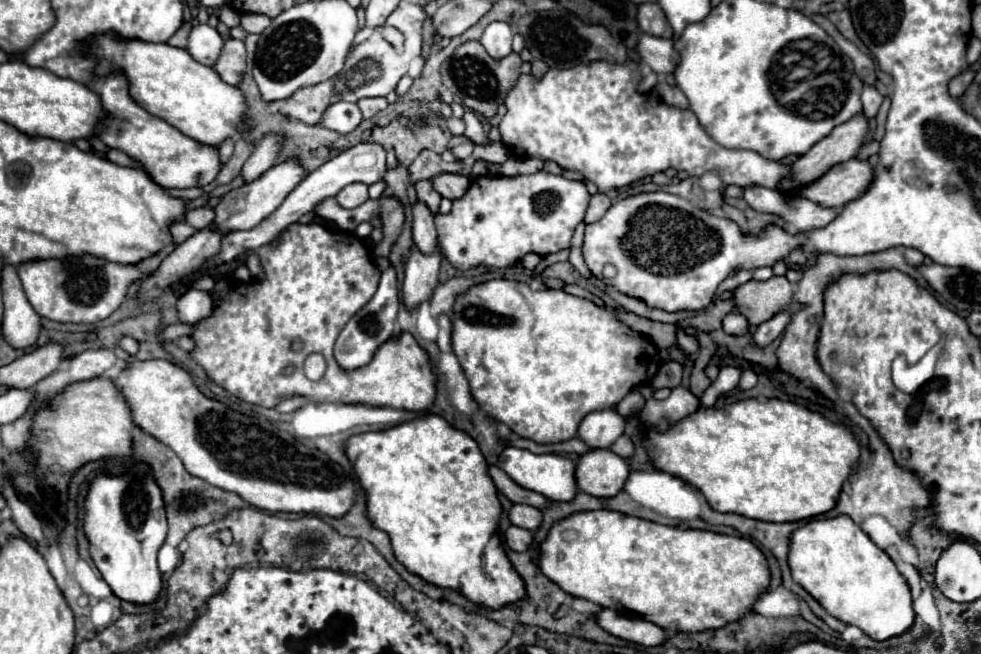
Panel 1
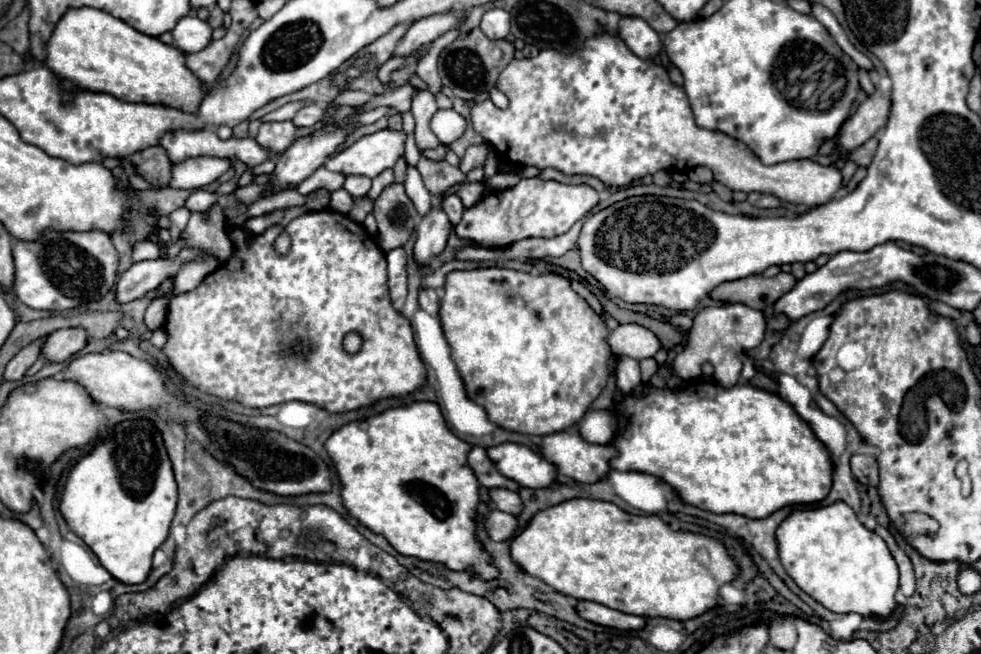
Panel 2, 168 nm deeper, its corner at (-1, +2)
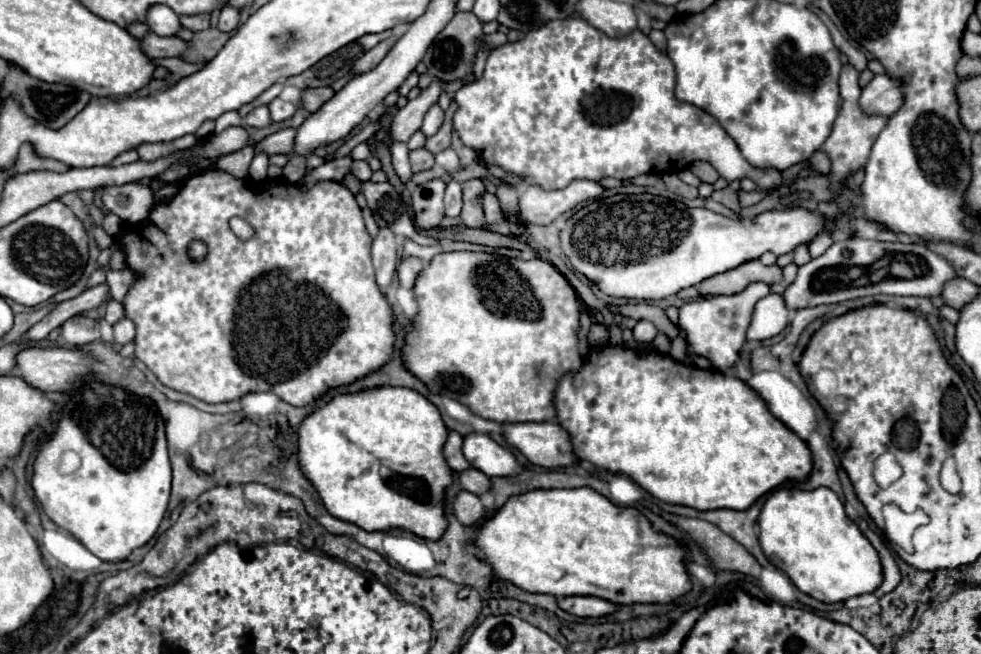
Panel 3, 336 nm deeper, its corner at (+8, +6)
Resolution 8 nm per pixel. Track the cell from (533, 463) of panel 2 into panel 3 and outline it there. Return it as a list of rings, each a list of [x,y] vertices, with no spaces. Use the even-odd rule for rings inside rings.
[[[468,434],[464,436],[462,446],[464,458],[470,462],[470,466],[478,468],[486,476],[512,476],[514,472],[520,472],[522,466],[516,462],[514,454],[500,444],[496,444],[488,434]]]

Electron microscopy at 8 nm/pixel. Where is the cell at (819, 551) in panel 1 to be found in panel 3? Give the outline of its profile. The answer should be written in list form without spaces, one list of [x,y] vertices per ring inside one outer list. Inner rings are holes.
[[[778,488],[758,516],[760,544],[766,558],[782,570],[794,586],[826,604],[844,602],[852,596],[872,592],[882,584],[882,564],[858,526],[846,516],[844,504],[830,488]]]

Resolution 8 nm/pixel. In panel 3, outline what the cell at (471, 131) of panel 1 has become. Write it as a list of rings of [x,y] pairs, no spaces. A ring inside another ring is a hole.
[[[434,104],[434,106],[426,112],[420,130],[424,132],[424,136],[434,136],[434,134],[438,132],[438,128],[442,126],[442,122],[444,122],[444,112],[442,112],[442,108],[440,108],[438,104]]]

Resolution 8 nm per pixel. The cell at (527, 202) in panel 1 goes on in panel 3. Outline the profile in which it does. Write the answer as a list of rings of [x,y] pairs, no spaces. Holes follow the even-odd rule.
[[[574,180],[562,190],[542,190],[540,186],[522,186],[520,212],[522,222],[550,224],[576,204],[598,198],[604,188],[594,180]]]

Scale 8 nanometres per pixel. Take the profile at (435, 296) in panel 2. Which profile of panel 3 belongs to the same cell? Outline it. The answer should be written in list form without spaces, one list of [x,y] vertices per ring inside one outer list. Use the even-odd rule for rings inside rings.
[[[406,256],[406,258],[402,258],[400,264],[398,264],[398,270],[396,270],[398,280],[400,280],[400,286],[404,286],[404,288],[410,290],[410,288],[414,286],[416,274],[418,274],[422,268],[424,268],[424,262],[418,260],[416,256]]]

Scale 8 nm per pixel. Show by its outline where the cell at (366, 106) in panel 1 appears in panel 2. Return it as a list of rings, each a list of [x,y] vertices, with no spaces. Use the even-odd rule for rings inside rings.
[[[343,92],[343,94],[339,94],[331,104],[341,104],[341,106],[355,106],[355,108],[359,108],[359,106],[363,106],[365,102],[369,102],[373,98],[373,94],[369,94],[369,92]]]

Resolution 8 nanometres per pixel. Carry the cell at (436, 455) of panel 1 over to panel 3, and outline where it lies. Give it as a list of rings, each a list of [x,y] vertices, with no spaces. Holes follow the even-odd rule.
[[[364,388],[352,394],[336,394],[324,406],[306,416],[298,428],[298,466],[310,480],[326,510],[372,532],[404,528],[420,538],[438,540],[446,530],[442,496],[452,482],[452,472],[444,460],[442,446],[448,430],[438,408],[410,388]]]

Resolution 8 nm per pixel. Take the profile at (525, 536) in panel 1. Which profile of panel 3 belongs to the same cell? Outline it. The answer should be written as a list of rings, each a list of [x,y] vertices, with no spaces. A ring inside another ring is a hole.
[[[460,490],[456,494],[452,508],[454,508],[456,518],[464,526],[476,526],[486,516],[486,510],[484,510],[480,498],[476,494],[472,494],[472,492],[466,492],[466,490]]]

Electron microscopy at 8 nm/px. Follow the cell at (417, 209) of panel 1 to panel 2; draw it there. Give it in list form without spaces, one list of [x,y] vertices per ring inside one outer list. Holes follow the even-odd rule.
[[[417,168],[407,170],[407,180],[403,186],[407,190],[407,196],[413,200],[419,216],[427,216],[427,212],[433,208],[433,202],[431,202],[431,194],[423,186],[423,180],[421,180]]]

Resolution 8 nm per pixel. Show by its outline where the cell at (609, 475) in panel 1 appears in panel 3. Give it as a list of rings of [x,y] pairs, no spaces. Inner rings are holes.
[[[558,422],[502,424],[504,440],[518,448],[532,464],[544,468],[570,466],[576,458],[570,438]]]

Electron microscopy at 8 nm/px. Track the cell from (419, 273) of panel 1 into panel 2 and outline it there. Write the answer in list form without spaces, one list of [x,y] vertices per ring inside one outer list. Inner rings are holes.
[[[431,208],[431,212],[419,222],[415,250],[413,250],[415,262],[419,266],[429,264],[431,258],[439,256],[445,250],[451,228],[453,224],[449,222],[447,214],[441,208]]]

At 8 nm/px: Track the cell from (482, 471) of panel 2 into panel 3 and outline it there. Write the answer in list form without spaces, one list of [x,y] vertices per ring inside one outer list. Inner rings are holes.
[[[454,430],[448,432],[448,438],[444,442],[444,458],[446,458],[446,464],[454,472],[462,472],[462,470],[470,468],[468,460],[462,454],[462,436],[458,432],[454,432]]]

